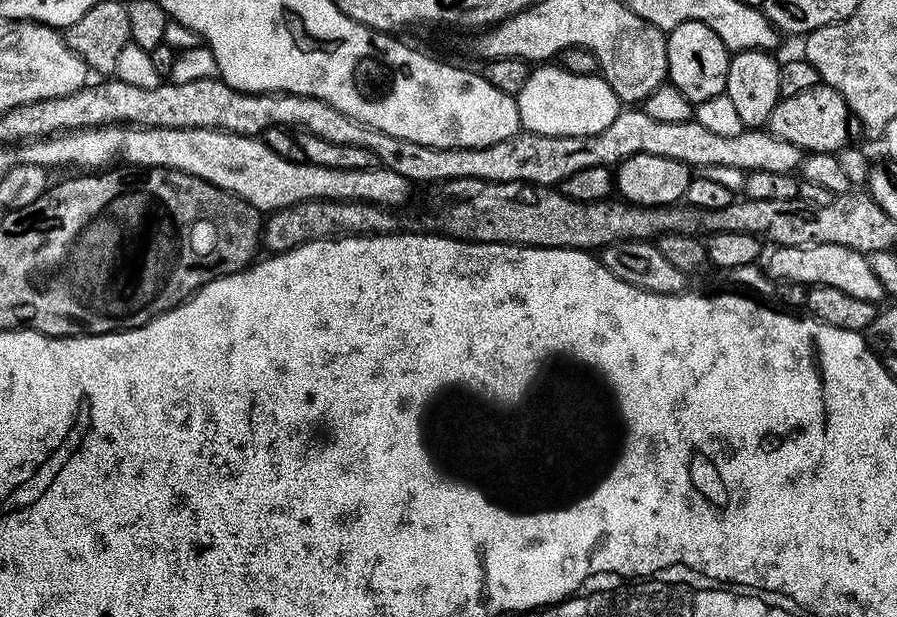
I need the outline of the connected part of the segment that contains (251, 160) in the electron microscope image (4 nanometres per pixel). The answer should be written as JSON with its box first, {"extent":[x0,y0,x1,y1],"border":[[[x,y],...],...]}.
{"extent":[59,124,410,214],"border":[[[107,124],[104,128],[86,128],[83,132],[65,135],[59,141],[60,156],[68,164],[85,164],[85,169],[96,170],[108,166],[111,160],[121,156],[125,165],[145,168],[174,168],[177,172],[185,172],[191,176],[202,178],[206,182],[216,184],[222,190],[240,196],[247,204],[252,204],[264,214],[271,214],[280,208],[289,208],[298,202],[307,200],[362,200],[365,204],[382,204],[386,208],[399,209],[399,204],[408,200],[410,181],[402,178],[402,174],[394,174],[394,170],[383,166],[374,170],[332,170],[326,166],[314,166],[310,163],[295,164],[286,158],[278,158],[274,150],[264,144],[263,139],[255,136],[239,136],[229,132],[219,132],[209,128],[137,128],[123,124]]]}

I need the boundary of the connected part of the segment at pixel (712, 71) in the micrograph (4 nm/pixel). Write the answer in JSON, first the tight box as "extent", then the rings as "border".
{"extent":[666,21,732,105],"border":[[[686,21],[674,26],[667,33],[666,58],[668,59],[668,80],[692,105],[706,102],[706,98],[718,98],[725,95],[726,74],[730,70],[732,56],[727,46],[714,30],[706,26],[705,22]]]}

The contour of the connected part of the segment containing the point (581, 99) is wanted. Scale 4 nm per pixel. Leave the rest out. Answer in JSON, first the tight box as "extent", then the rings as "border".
{"extent":[516,66,622,136],"border":[[[536,66],[526,78],[526,86],[516,96],[516,105],[520,111],[520,126],[523,131],[537,132],[547,136],[596,136],[604,132],[610,122],[622,110],[622,101],[614,94],[608,81],[595,76],[575,76],[559,66]]]}

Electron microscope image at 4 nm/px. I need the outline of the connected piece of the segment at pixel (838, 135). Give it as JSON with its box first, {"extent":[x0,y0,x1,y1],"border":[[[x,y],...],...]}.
{"extent":[766,82,850,153],"border":[[[821,82],[815,84],[810,90],[802,90],[802,94],[798,94],[794,98],[780,99],[770,114],[766,128],[767,131],[772,132],[778,138],[782,138],[786,142],[794,142],[794,146],[798,146],[805,153],[839,153],[841,149],[849,147],[850,144],[850,140],[848,140],[848,120],[850,124],[850,113],[842,94],[838,94],[838,90],[834,90],[830,85]]]}

